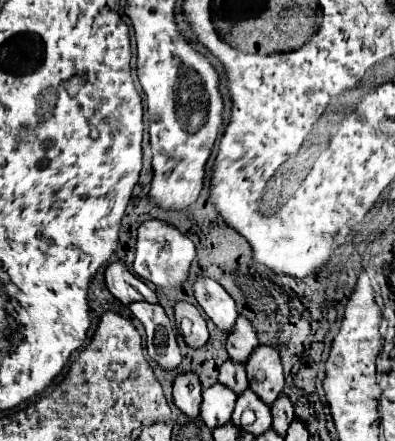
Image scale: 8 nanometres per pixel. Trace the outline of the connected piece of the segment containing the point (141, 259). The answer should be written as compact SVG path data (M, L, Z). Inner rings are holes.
M146 221L138 229L138 243L136 243L136 259L134 259L134 273L156 287L166 287L166 289L182 289L188 273L190 273L190 263L196 257L196 247L194 243L182 235L178 229L166 225L164 221ZM168 243L170 251L164 251L162 245Z

